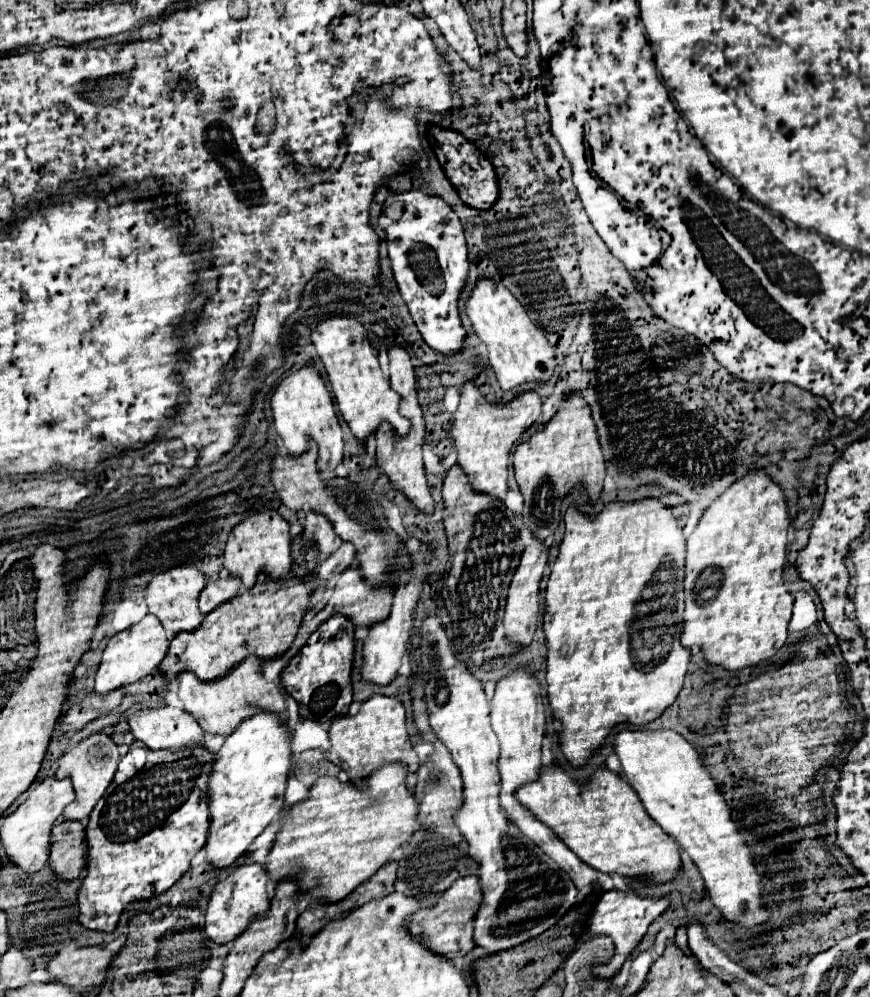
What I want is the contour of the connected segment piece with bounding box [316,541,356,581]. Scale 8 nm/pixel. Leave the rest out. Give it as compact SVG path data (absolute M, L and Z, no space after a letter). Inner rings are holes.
M344 541L338 551L334 551L330 557L324 559L324 563L316 571L316 577L322 579L322 581L328 581L334 573L344 571L348 565L352 565L354 563L354 557L356 557L354 545L348 543L348 541Z

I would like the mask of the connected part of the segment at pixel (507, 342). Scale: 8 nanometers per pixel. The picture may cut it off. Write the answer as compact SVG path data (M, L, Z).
M478 279L470 297L466 299L466 315L472 321L476 335L486 345L490 365L504 391L510 391L524 381L550 379L556 367L554 351L548 345L544 333L530 321L526 309L502 283L492 279Z

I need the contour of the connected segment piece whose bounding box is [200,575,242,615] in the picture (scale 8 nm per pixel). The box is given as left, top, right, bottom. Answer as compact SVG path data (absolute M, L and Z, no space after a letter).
M226 575L224 579L216 579L210 581L204 591L200 593L200 611L202 615L210 613L212 609L216 609L216 605L236 597L242 593L242 581L234 575Z

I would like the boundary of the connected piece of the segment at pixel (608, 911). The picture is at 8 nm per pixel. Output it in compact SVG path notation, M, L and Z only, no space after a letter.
M626 889L626 891L606 891L598 905L596 905L596 911L590 919L590 927L588 927L588 933L584 935L586 939L588 937L594 937L594 935L610 935L614 939L614 947L616 947L616 953L614 953L614 959L610 961L610 965L600 965L596 967L592 973L596 977L612 977L614 973L620 971L622 963L626 961L626 957L630 955L630 951L640 943L640 939L644 937L648 925L662 913L666 911L666 907L670 905L670 897L658 897L658 899L650 899L650 897L642 897L638 895L634 889Z

